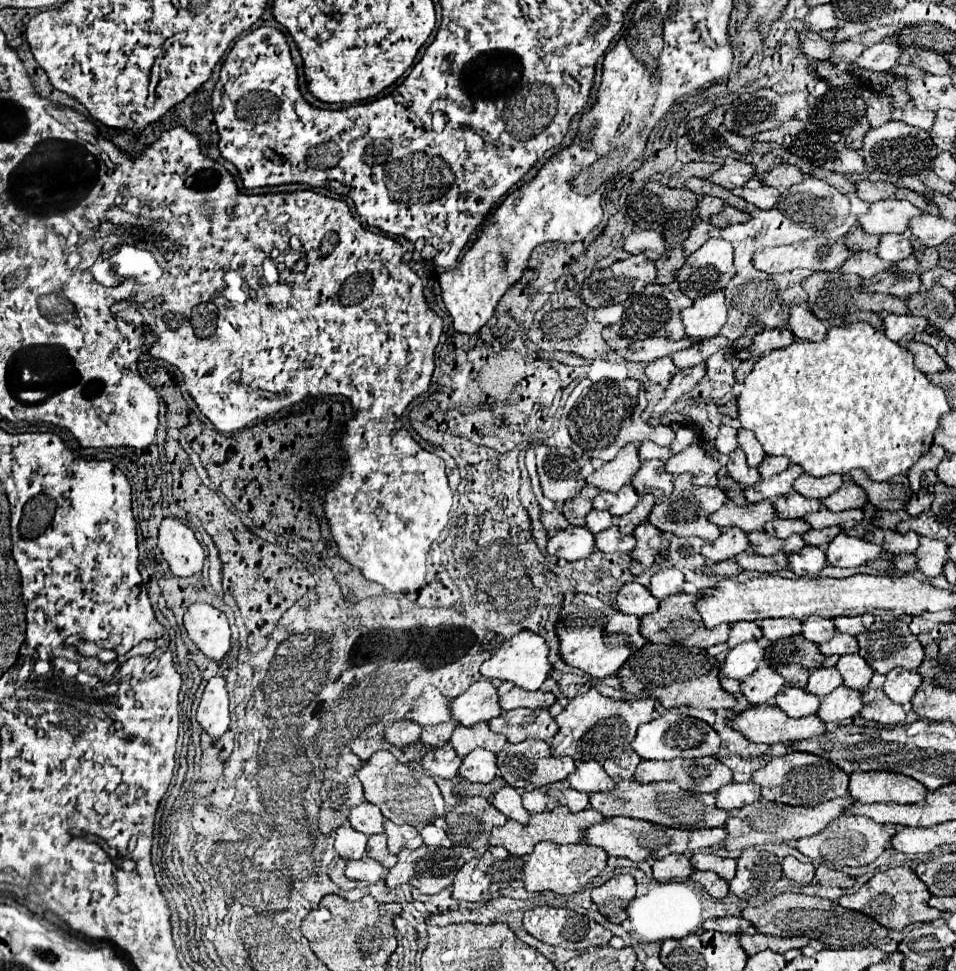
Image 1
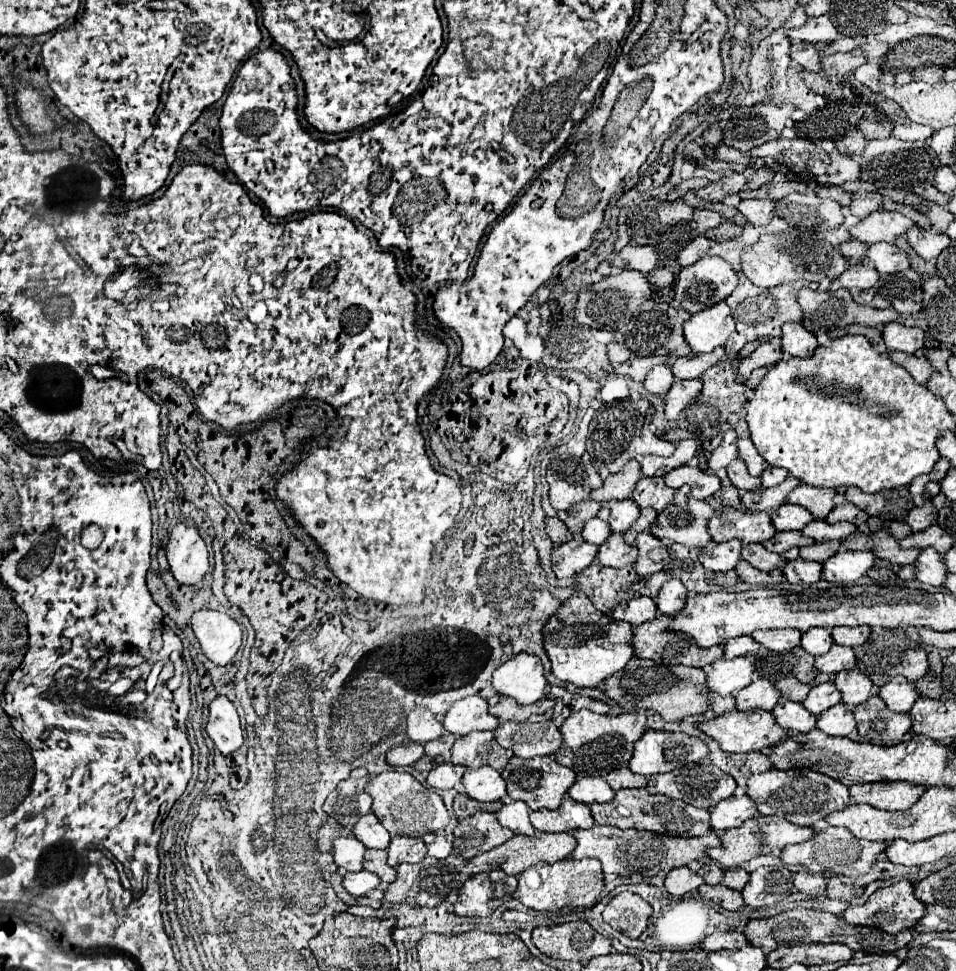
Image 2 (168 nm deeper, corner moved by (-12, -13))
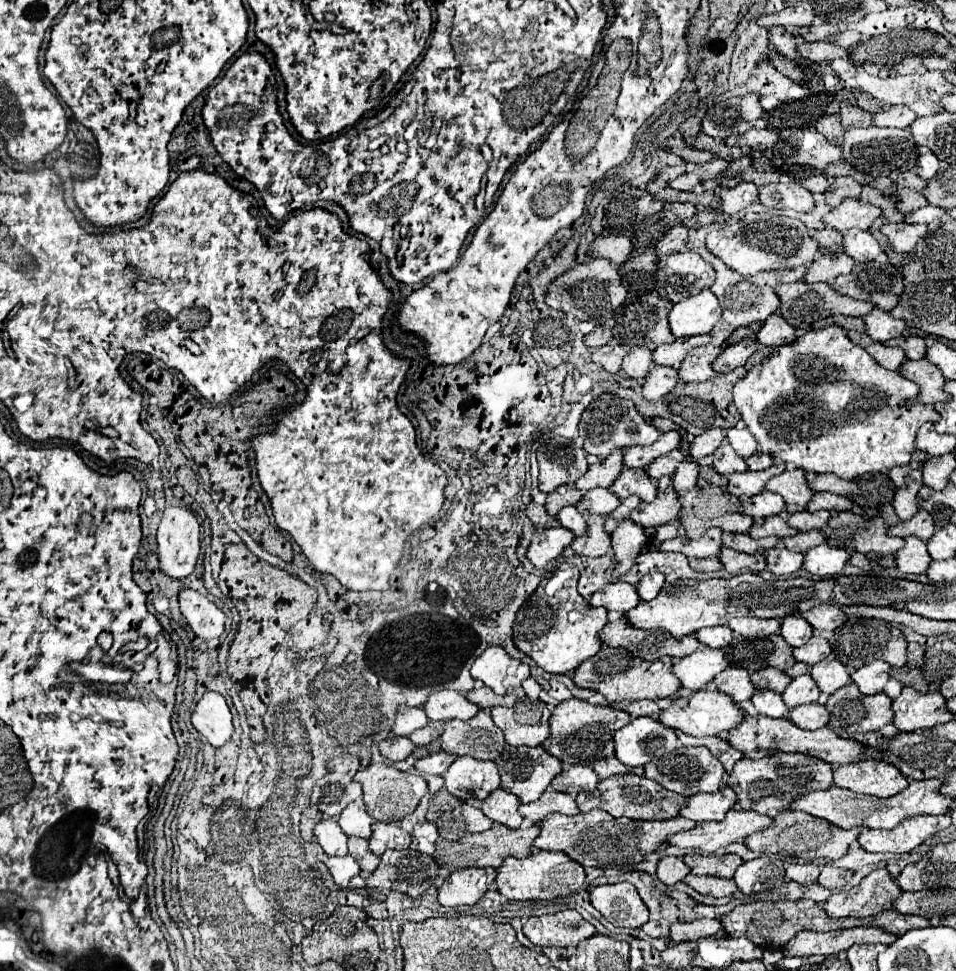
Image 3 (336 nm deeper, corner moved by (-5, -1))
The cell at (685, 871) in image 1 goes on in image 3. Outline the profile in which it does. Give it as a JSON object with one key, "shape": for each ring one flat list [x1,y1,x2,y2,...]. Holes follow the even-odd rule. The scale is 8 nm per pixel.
{"shape":[[665,856,657,864,657,878,667,886,681,882,689,872,691,872,689,866,681,858,675,858,675,856]]}

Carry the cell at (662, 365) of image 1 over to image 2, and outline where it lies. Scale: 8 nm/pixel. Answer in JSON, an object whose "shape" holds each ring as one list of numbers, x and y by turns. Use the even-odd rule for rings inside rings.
{"shape":[[654,366,644,380,644,386,646,386,646,390,650,390,654,394,666,396,672,382,674,382,674,374,672,374,670,366]]}

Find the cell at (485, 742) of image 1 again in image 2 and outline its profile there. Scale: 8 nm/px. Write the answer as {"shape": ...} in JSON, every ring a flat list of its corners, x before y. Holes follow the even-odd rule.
{"shape":[[470,732,452,746,452,762,470,770,492,766,502,772,512,756,512,750,502,748,492,732]]}

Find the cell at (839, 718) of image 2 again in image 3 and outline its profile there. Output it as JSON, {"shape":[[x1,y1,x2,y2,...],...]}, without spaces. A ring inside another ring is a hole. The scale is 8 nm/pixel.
{"shape":[[813,702,813,704,803,704,803,706,791,708,785,718,789,722,793,722,795,726,803,728,803,730,817,730,817,728,827,726,829,712,827,712,827,708,823,704]]}

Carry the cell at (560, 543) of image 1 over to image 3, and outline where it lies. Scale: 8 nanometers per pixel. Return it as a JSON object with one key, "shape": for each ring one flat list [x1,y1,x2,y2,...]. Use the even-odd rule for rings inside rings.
{"shape":[[547,528,547,530,537,530,529,542,527,548,527,558,535,568,543,568,547,562,557,560,561,552,573,542,573,534,569,530,559,528]]}

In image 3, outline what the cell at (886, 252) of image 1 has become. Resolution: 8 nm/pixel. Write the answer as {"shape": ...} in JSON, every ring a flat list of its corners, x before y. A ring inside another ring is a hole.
{"shape":[[853,228,843,236,843,252,855,262,871,262,881,254,881,248,869,232]]}

